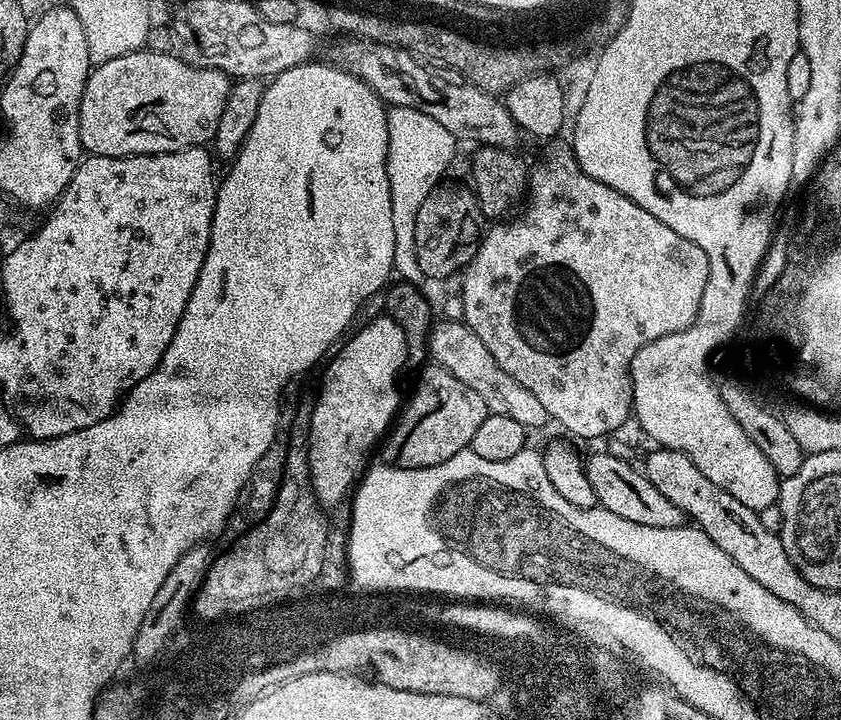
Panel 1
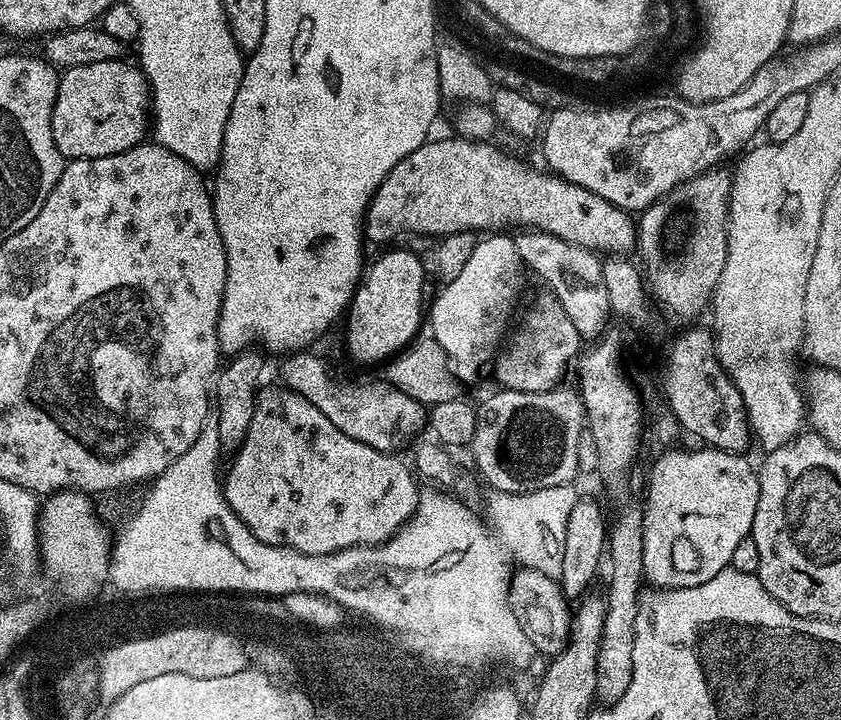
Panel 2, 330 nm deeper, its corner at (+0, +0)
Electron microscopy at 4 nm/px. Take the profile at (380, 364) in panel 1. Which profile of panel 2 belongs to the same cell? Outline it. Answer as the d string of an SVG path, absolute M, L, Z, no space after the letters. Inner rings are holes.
M393 247L391 250L384 250L380 257L376 261L367 265L366 271L363 273L362 279L350 301L350 307L346 312L346 320L348 316L348 352L357 360L360 364L376 364L387 361L389 358L401 353L413 340L417 339L418 333L416 332L420 328L420 307L424 304L424 264L415 256L412 252L407 252L404 248Z

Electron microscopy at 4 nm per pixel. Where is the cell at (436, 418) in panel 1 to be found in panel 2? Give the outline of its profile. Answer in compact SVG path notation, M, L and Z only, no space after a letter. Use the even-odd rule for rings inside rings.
M297 350L283 357L284 365L280 368L283 387L296 392L306 402L318 406L342 434L354 438L358 442L366 442L366 446L374 446L374 450L395 453L403 444L411 445L426 428L426 408L414 398L402 394L402 390L380 380L368 380L365 384L355 384L352 380L339 380L328 369L328 364L312 350Z

